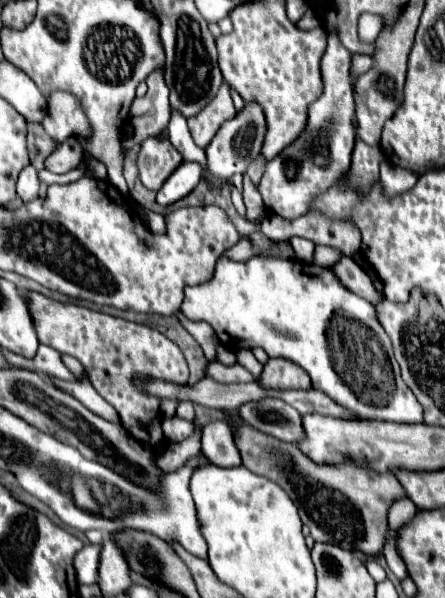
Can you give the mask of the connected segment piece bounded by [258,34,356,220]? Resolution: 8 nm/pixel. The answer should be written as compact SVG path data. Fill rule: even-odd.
M328 34L328 48L322 58L324 92L308 108L308 126L300 138L282 154L266 164L266 172L258 184L266 210L282 218L298 218L310 210L312 200L326 192L350 168L354 148L354 96L350 80L350 52L340 44L336 34Z

